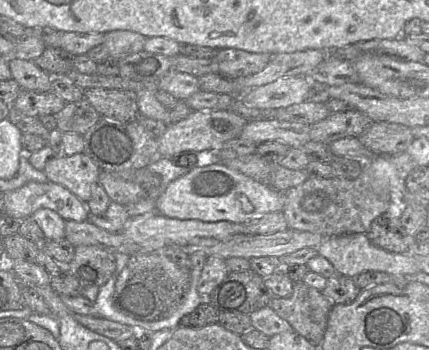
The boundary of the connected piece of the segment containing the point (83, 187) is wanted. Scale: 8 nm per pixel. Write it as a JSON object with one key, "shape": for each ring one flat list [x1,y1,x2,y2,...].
{"shape":[[78,153,51,158,43,172,48,181,64,186,87,203,91,198,92,186,98,182,100,168,87,155]]}

